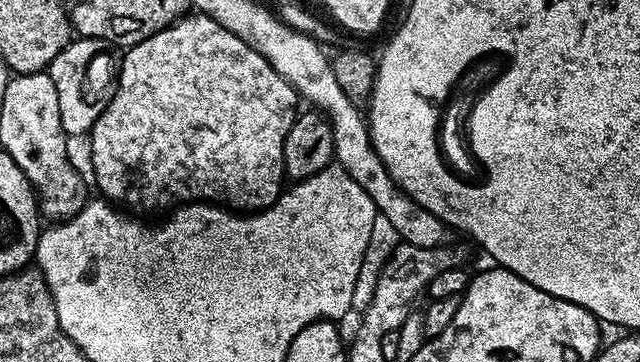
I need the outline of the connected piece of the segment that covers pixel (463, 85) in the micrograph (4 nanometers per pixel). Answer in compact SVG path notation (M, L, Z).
M486 48L486 52L478 52L478 56L470 56L470 60L466 60L466 64L462 64L462 68L454 72L454 80L450 80L450 84L446 84L444 88L446 98L454 102L454 114L462 114L462 124L472 144L470 146L434 146L434 152L438 152L438 164L442 164L442 172L446 172L446 176L450 176L454 184L462 184L462 188L486 188L486 184L490 184L490 168L486 168L486 160L482 160L482 156L478 156L478 148L474 148L474 112L478 112L478 104L482 104L482 100L492 98L492 92L488 92L488 86L478 78L480 68L494 66L498 80L502 80L502 76L510 74L510 67L513 64L514 56L504 54L504 50Z

